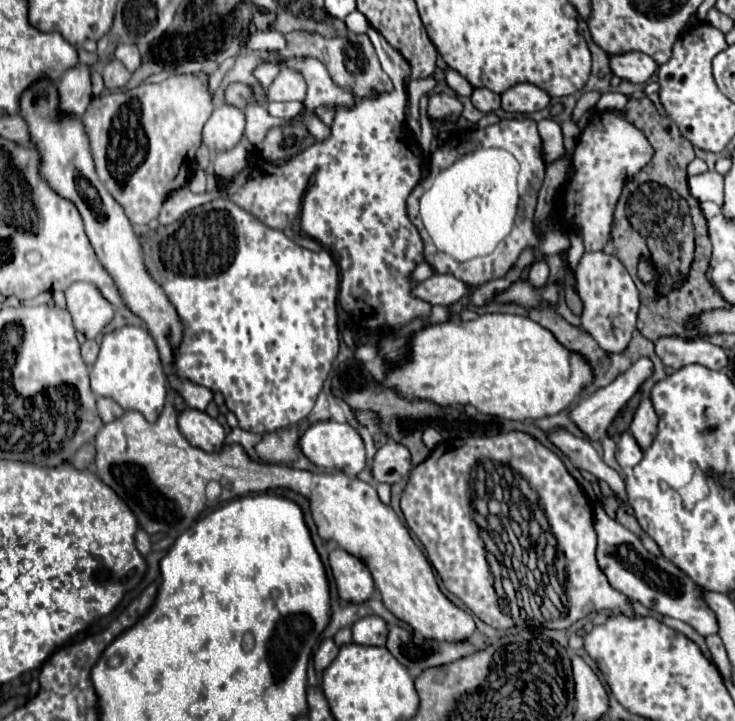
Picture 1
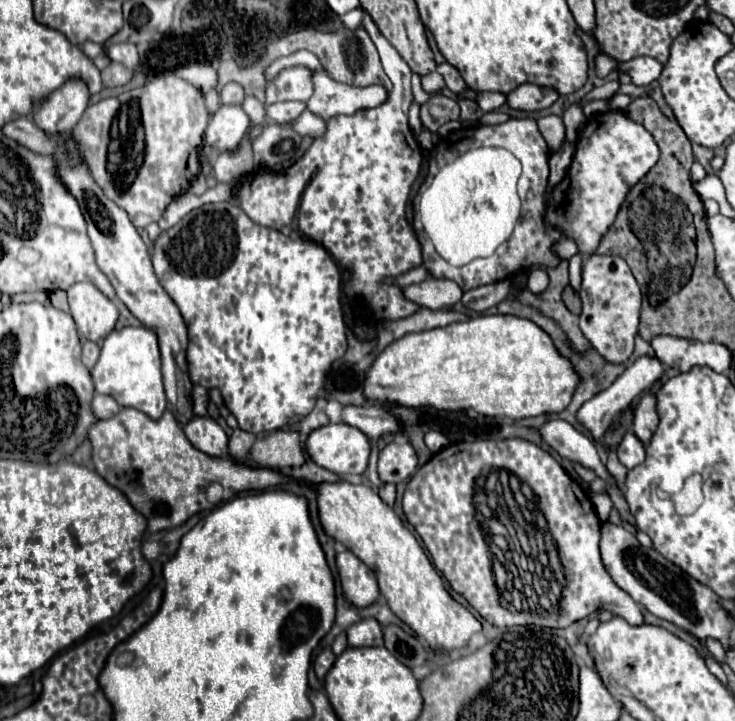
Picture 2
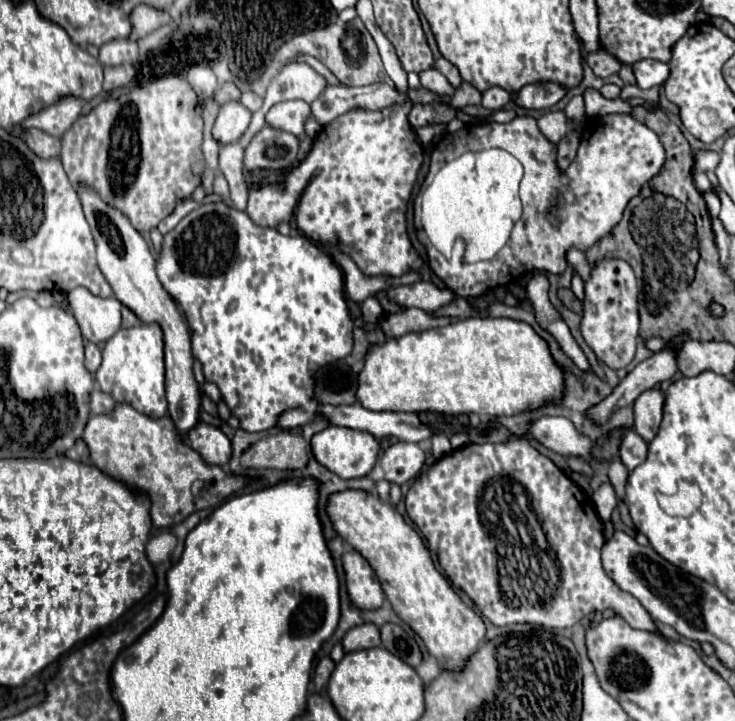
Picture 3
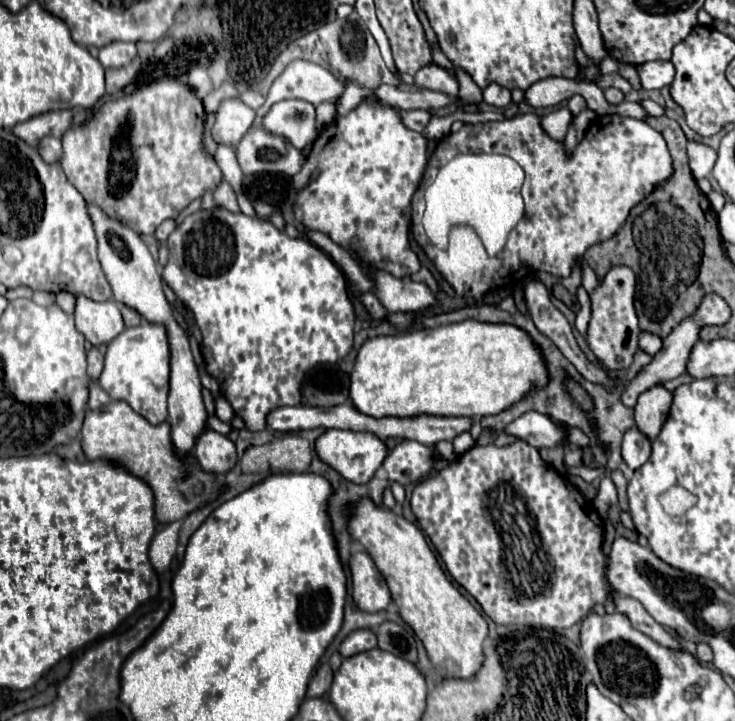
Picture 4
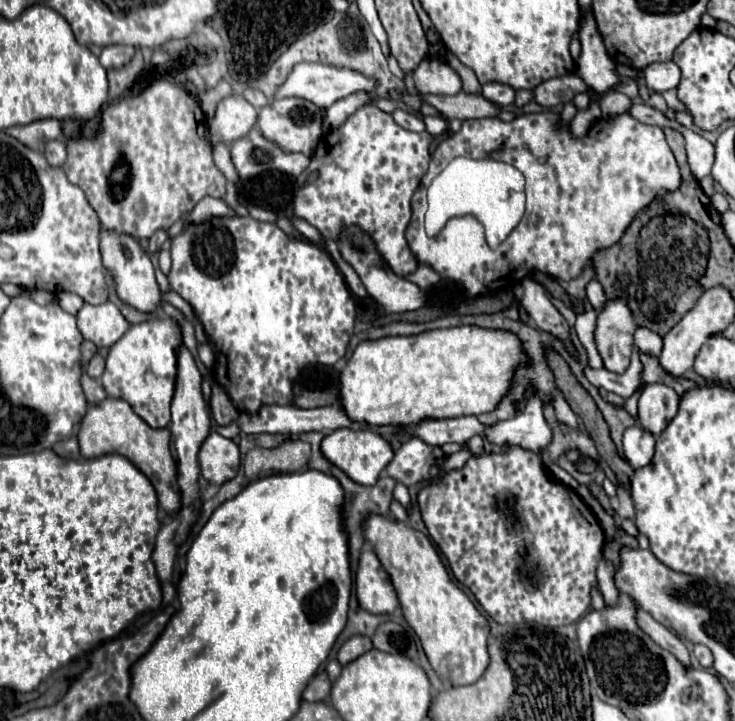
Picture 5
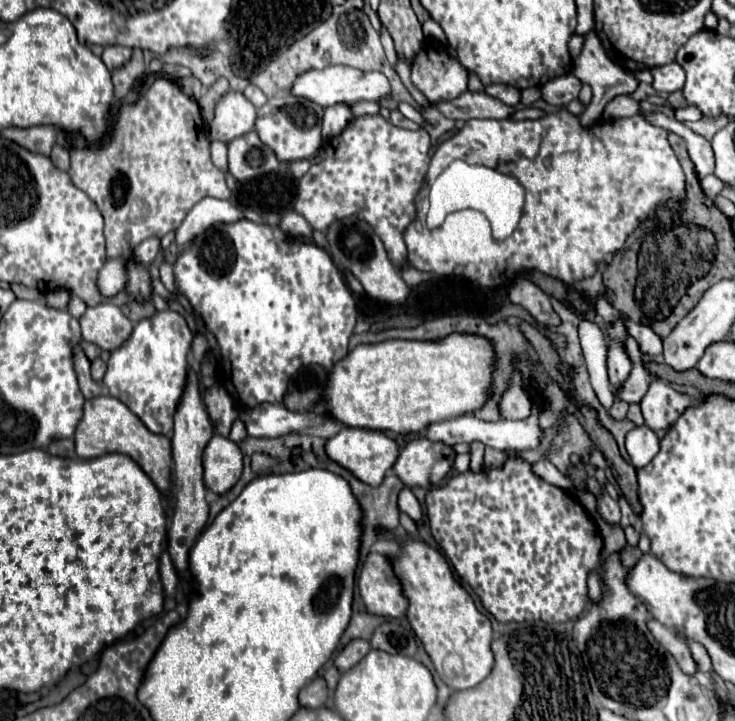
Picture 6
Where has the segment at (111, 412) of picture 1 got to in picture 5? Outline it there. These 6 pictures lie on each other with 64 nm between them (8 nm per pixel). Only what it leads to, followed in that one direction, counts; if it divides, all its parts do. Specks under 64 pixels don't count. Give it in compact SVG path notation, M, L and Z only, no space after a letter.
M86 370L82 372L80 382L82 382L82 390L84 390L84 394L86 394L86 400L88 400L90 404L96 404L96 402L100 402L100 400L106 398L106 392L104 392L102 384L96 382L96 380L92 380Z

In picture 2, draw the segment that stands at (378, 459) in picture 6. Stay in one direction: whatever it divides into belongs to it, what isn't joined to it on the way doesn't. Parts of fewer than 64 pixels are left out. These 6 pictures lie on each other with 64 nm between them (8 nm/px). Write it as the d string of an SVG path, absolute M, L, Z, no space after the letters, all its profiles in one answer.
M328 424L308 436L306 450L318 466L338 476L348 476L366 472L372 444L358 428L348 424Z

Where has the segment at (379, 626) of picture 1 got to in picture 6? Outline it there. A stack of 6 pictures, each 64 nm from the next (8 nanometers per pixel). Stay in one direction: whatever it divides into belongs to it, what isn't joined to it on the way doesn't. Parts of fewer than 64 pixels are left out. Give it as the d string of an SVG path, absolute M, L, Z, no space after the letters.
M352 640L336 658L334 658L334 666L340 674L348 672L352 666L356 666L370 650L370 644L366 640Z

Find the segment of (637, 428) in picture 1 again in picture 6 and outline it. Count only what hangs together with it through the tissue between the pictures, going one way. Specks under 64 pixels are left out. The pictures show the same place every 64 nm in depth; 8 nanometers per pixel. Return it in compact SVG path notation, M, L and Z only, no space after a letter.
M654 380L650 384L648 394L640 402L646 426L650 426L654 432L660 428L672 426L686 408L702 404L702 397L686 396L678 394L670 384L662 380Z

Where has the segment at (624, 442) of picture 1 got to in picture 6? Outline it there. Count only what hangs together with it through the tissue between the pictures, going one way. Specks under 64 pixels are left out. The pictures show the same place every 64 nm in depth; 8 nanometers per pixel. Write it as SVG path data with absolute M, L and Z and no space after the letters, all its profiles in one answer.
M636 426L626 436L626 450L636 468L646 466L660 450L660 440L648 426Z

